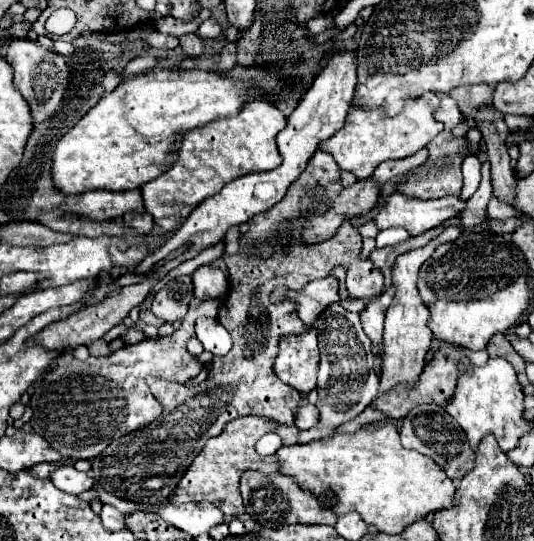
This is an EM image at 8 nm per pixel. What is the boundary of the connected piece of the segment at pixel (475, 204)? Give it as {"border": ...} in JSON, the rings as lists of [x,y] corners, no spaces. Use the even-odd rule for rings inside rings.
{"border":[[[488,161],[482,163],[482,181],[480,181],[480,187],[466,201],[464,215],[460,217],[464,229],[468,229],[472,225],[478,225],[478,223],[482,223],[486,219],[486,205],[488,205],[488,201],[492,197],[492,183],[490,183],[490,171],[488,169],[490,169]]]}

